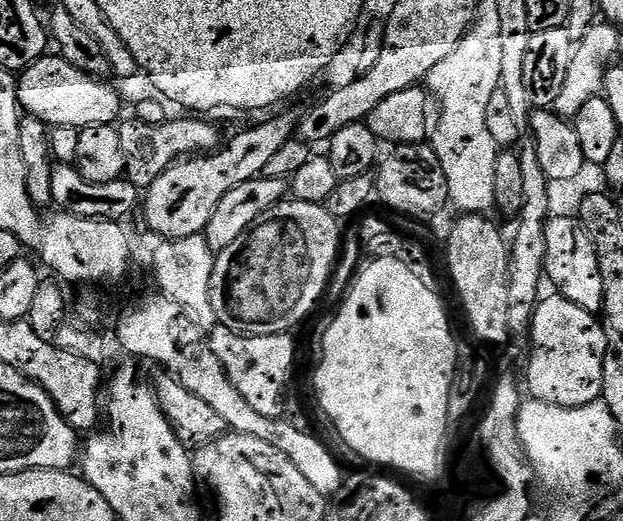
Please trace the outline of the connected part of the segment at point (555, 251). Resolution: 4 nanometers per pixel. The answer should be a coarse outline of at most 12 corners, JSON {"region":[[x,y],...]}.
{"region":[[575,216],[545,227],[547,280],[599,314],[604,284],[596,248]]}

